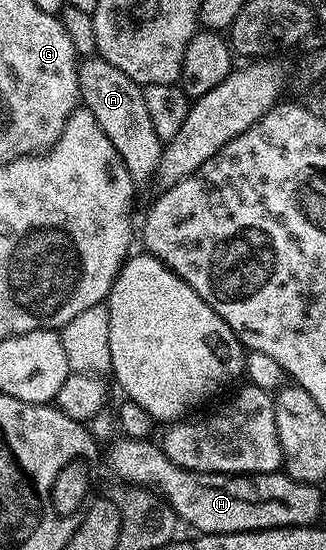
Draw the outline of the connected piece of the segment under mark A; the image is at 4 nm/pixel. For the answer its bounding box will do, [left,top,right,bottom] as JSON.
[78,56,163,184]

